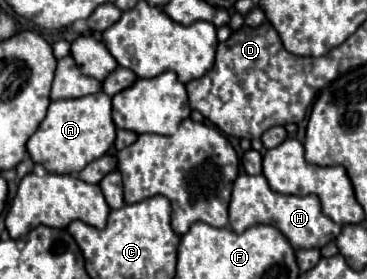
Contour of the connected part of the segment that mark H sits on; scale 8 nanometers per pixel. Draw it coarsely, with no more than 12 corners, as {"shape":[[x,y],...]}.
{"shape":[[265,176],[235,180],[237,234],[271,224],[295,250],[323,248],[341,226],[313,194],[285,196]]}

